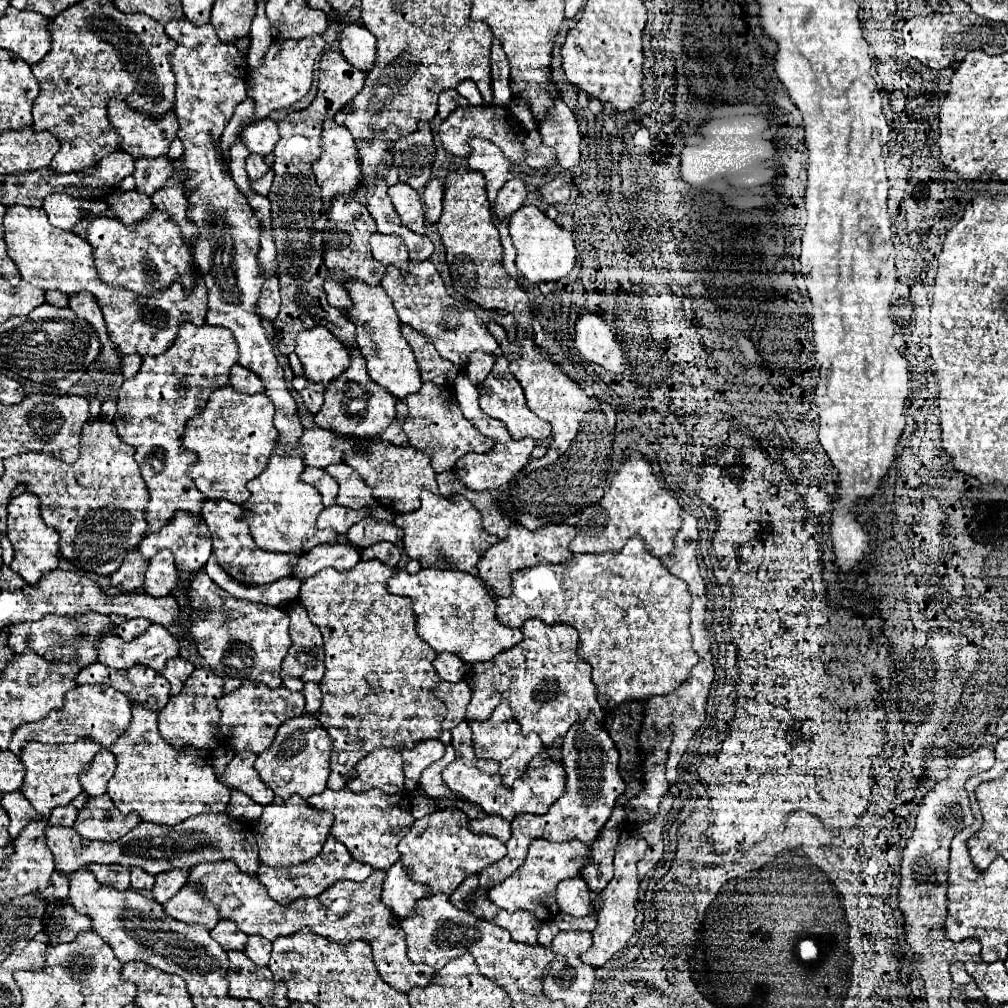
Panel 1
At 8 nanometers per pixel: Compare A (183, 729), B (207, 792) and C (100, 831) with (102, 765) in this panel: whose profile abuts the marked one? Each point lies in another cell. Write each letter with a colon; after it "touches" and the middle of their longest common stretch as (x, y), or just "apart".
A: apart
B: touches (114, 768)
C: touches (97, 795)

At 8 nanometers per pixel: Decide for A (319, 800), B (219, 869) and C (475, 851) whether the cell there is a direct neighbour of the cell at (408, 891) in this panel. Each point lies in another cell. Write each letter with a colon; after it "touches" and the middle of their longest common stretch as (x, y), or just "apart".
A: touches (392, 864)
B: touches (381, 893)
C: touches (413, 879)

